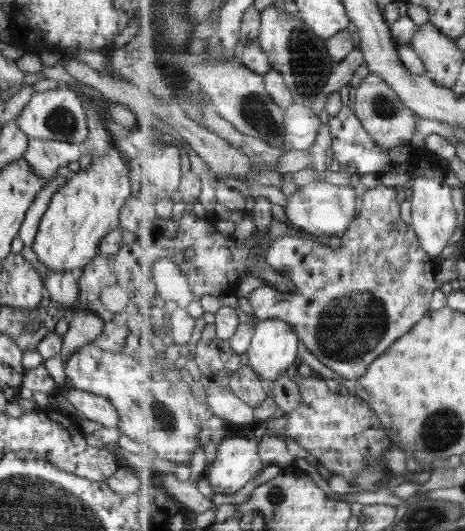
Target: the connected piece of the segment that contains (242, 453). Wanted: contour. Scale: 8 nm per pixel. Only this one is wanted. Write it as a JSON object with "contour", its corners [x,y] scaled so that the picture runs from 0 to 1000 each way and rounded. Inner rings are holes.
{"contour":[[[490,825],[471,836],[462,876],[443,883],[460,927],[503,930],[529,919],[576,872],[559,855],[559,832],[542,825]]]}

